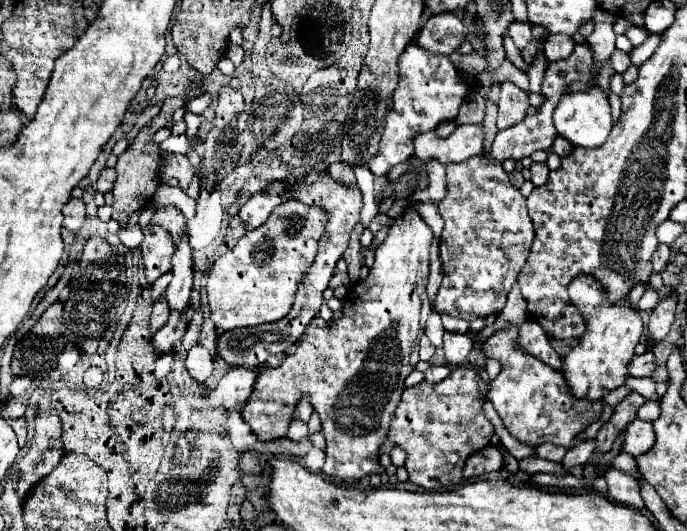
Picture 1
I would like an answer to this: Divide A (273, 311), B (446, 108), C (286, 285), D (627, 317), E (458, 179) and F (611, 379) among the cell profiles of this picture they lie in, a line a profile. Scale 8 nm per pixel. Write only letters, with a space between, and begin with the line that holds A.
A C
B
D F
E

